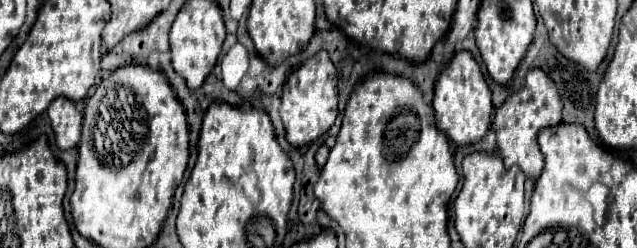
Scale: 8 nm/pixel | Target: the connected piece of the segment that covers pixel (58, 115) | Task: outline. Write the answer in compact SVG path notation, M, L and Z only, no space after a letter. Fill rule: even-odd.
M58 97L48 107L48 117L52 121L52 129L56 135L56 143L60 149L72 149L80 141L82 115L74 101Z

